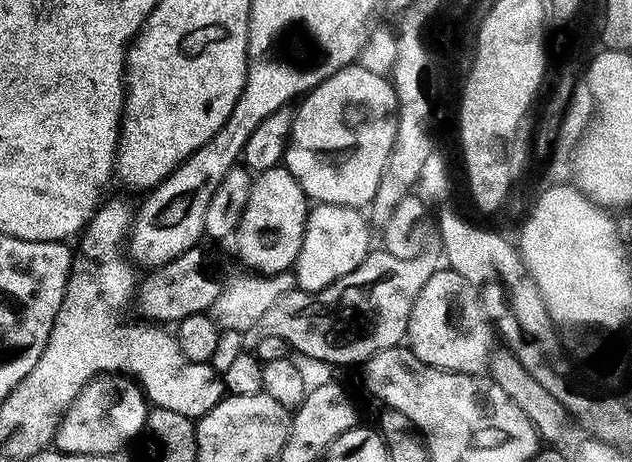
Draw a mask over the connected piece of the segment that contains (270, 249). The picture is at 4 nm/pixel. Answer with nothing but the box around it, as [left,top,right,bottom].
[236,167,310,275]

